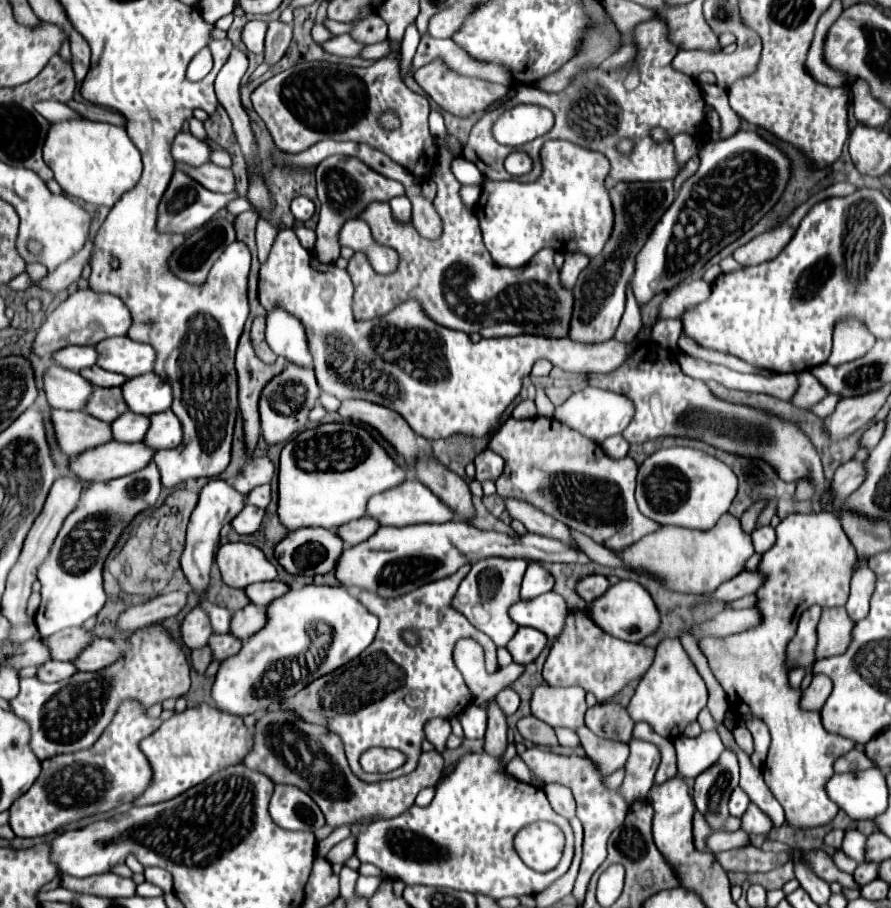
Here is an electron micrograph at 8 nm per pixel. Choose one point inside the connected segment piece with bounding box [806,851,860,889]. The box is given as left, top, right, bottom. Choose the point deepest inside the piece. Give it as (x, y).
(821, 863)

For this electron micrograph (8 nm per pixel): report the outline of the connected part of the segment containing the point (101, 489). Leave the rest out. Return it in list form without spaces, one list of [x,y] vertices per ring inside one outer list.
[[[154,463],[136,475],[126,475],[108,483],[92,483],[86,489],[78,507],[64,519],[48,557],[38,569],[42,603],[36,613],[36,625],[42,639],[68,627],[82,627],[84,621],[98,615],[106,603],[102,577],[104,561],[132,519],[156,505],[160,491],[160,473]]]

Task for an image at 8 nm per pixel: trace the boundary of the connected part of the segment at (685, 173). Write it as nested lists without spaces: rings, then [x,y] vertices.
[[[698,155],[692,157],[687,164],[685,165],[684,169],[680,170],[677,177],[674,179],[674,189],[675,192],[678,193],[682,184],[690,178],[699,168],[699,157]]]

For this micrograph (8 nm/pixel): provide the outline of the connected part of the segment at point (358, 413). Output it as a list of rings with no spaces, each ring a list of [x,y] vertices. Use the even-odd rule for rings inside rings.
[[[344,399],[338,413],[346,419],[362,421],[378,429],[384,435],[384,439],[392,443],[396,451],[406,457],[408,463],[414,463],[418,455],[428,455],[432,451],[428,439],[418,437],[404,421],[402,415],[398,415],[396,411],[384,409],[382,405],[376,405],[364,399]]]

